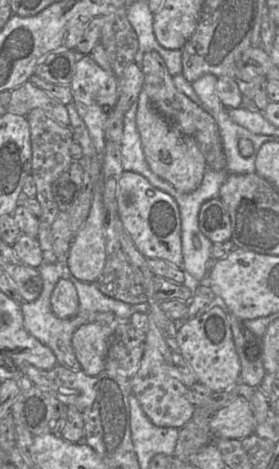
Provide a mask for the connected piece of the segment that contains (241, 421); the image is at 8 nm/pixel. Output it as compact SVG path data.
M236 397L211 418L210 431L215 439L243 439L254 434L255 418L252 407L244 397Z

